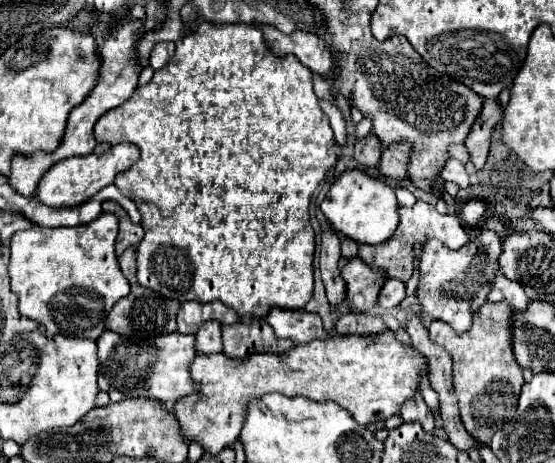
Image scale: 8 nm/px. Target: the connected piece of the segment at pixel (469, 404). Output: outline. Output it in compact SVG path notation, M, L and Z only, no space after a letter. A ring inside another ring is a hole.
M484 303L478 313L474 315L474 325L470 331L466 333L456 333L452 331L452 327L448 327L448 323L440 323L440 321L432 321L432 325L428 327L430 339L438 345L442 345L454 363L454 373L452 373L452 383L454 383L454 395L458 397L458 405L460 405L460 419L466 427L466 431L480 443L490 443L492 435L504 427L508 421L514 419L516 413L516 403L518 403L518 395L520 389L524 385L524 369L520 369L520 365L516 363L514 351L512 351L512 315L516 313L516 309L510 303Z

